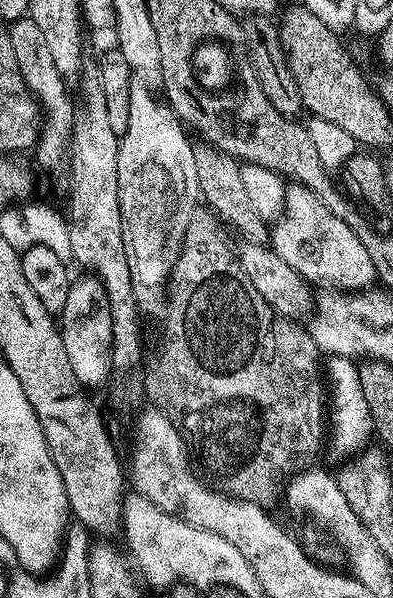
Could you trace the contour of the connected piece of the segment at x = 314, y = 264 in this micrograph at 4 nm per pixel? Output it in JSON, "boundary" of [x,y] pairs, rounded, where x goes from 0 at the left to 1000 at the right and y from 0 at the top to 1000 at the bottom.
{"boundary":[[[735,308],[723,319],[723,336],[723,361],[687,383],[687,413],[718,435],[738,440],[738,446],[748,446],[748,453],[758,453],[776,470],[804,480],[817,477],[824,483],[926,487],[944,470],[959,468],[952,440],[941,440],[941,425],[931,421],[931,413],[921,413],[921,400],[911,400],[903,383],[870,373],[870,366],[860,366],[860,360],[850,360],[840,346],[809,333],[809,326],[766,309]]]}

